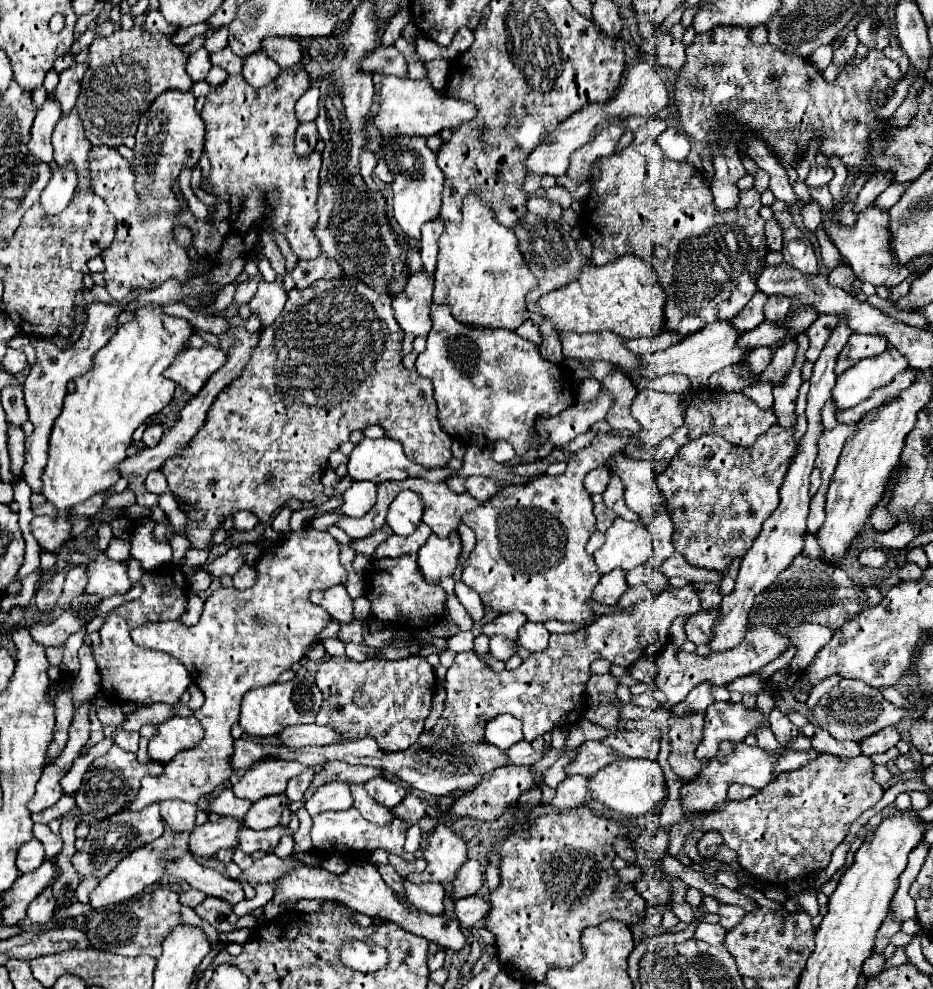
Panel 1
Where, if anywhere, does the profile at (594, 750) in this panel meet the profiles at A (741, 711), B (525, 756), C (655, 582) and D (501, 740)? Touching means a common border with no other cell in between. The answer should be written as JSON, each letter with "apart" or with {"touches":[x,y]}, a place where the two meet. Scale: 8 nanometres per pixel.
{"A":"apart","B":"apart","C":"apart","D":"apart"}

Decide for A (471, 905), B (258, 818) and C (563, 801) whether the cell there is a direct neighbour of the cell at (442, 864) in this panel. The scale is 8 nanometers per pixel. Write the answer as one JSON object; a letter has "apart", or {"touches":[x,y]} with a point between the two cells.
{"A":"apart","B":"apart","C":"apart"}

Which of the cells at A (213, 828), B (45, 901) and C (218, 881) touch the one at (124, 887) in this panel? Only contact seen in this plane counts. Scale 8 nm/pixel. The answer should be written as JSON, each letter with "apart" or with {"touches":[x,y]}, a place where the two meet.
{"A":{"touches":[187,841]},"B":"apart","C":{"touches":[163,868]}}

